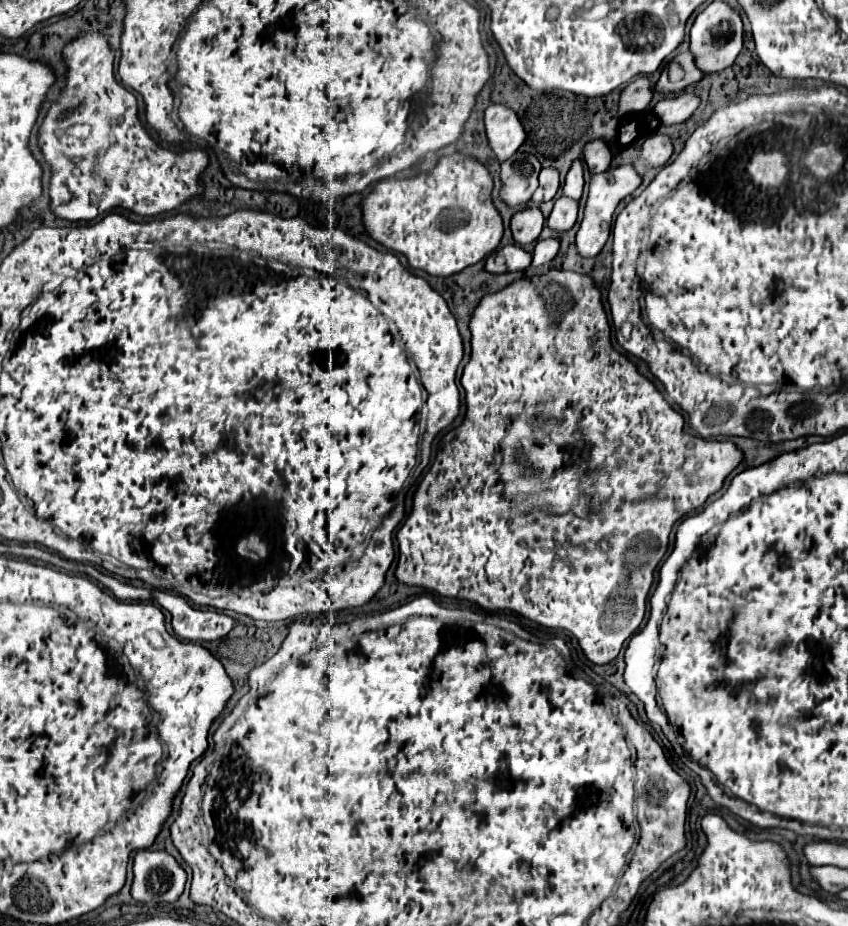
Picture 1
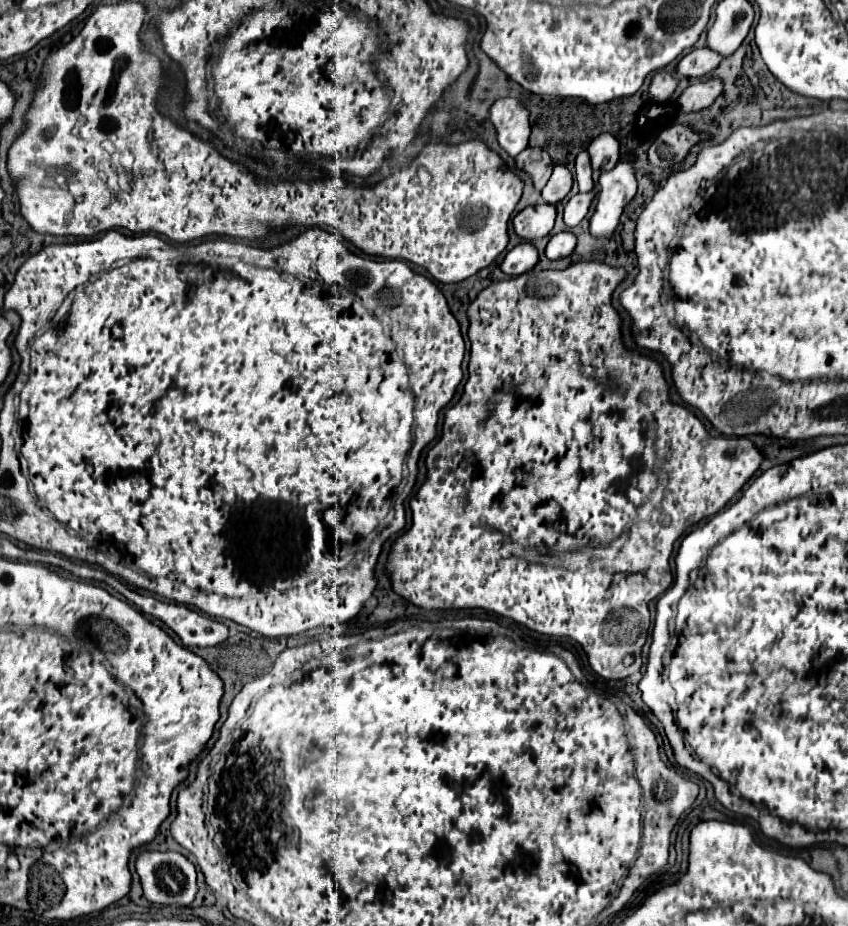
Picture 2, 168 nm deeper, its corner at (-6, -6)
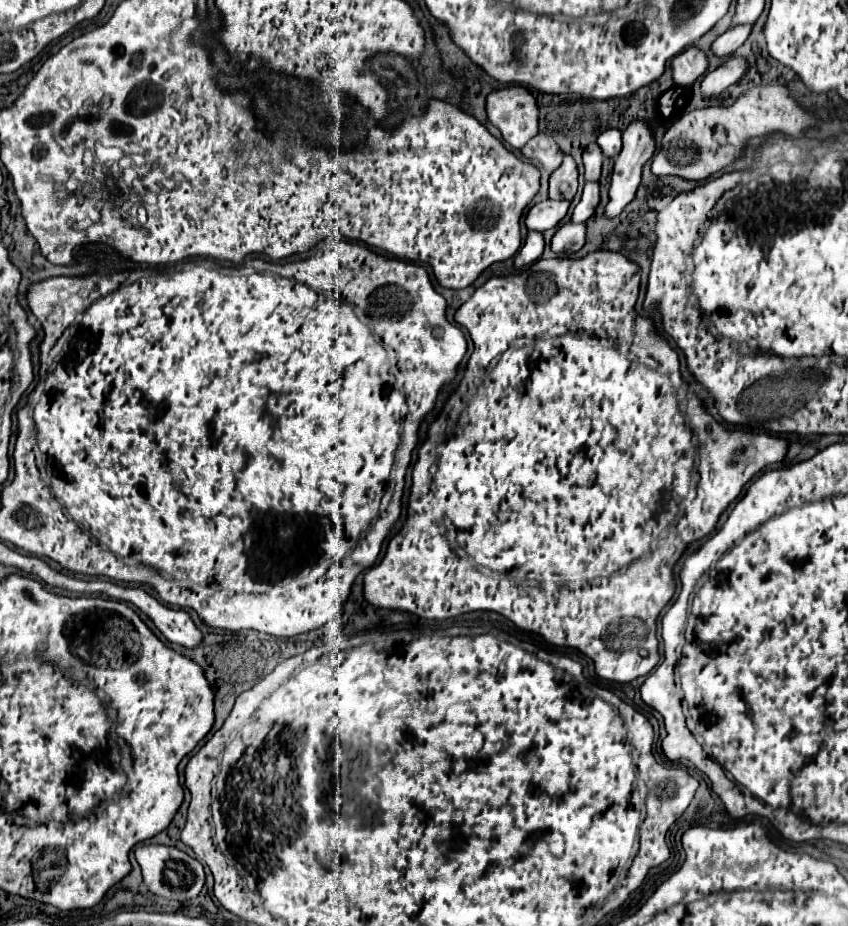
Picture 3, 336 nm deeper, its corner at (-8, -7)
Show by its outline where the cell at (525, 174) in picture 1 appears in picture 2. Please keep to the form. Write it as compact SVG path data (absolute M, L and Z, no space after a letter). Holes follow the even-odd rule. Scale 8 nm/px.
M527 147L523 153L519 153L515 157L515 167L519 171L525 171L531 177L533 187L537 191L541 191L545 187L545 183L549 181L549 177L551 177L553 161L551 161L551 157L545 151Z

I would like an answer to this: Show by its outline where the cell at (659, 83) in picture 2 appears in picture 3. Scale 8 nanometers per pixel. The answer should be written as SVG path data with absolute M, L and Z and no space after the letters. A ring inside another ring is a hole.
M697 46L687 48L673 58L673 80L679 86L693 84L709 68L709 54Z

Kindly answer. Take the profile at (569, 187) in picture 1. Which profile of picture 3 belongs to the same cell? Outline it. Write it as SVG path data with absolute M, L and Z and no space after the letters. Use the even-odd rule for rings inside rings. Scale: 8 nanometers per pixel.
M589 144L583 152L583 164L585 164L585 180L597 182L601 176L601 164L603 164L603 152L597 148L597 144Z

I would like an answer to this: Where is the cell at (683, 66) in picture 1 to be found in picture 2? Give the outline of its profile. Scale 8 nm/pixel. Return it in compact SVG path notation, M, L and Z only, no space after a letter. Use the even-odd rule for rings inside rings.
M703 47L703 49L693 49L691 53L687 53L679 65L677 65L677 75L679 77L687 77L687 79L703 79L707 75L711 75L719 63L721 63L721 55Z

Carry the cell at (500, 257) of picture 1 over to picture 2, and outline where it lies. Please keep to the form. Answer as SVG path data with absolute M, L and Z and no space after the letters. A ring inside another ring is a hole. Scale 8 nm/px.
M521 243L517 247L513 247L503 263L501 263L501 271L505 275L511 275L511 277L517 277L521 273L527 273L531 271L535 265L539 263L539 257L537 257L537 249L531 245L531 243Z

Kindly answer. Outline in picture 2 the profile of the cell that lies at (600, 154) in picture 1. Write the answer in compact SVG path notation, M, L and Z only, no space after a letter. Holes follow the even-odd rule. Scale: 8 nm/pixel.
M603 133L591 141L587 153L595 171L611 171L619 163L619 141L613 135Z

